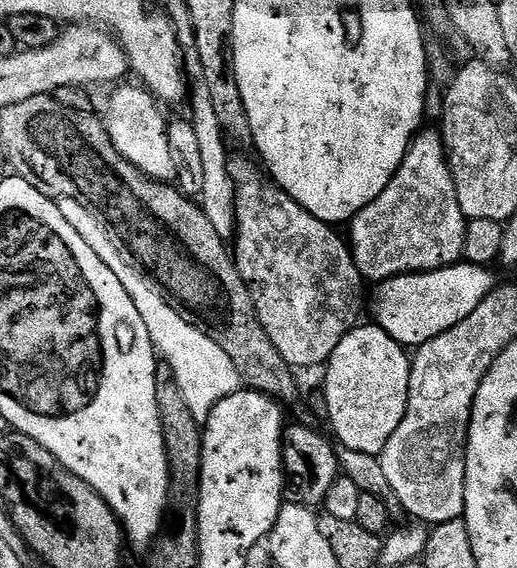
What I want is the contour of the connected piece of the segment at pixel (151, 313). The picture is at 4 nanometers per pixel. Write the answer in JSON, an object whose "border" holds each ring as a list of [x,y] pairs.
{"border":[[[58,199],[56,205],[63,217],[67,217],[71,229],[75,229],[75,233],[79,233],[79,237],[83,237],[83,241],[87,241],[95,253],[99,253],[103,265],[107,265],[107,269],[119,277],[123,289],[127,289],[127,297],[135,301],[135,309],[139,309],[139,317],[143,317],[143,325],[147,325],[153,349],[163,360],[164,366],[171,369],[173,379],[183,393],[183,401],[187,401],[187,409],[198,421],[208,419],[209,411],[216,403],[223,401],[223,397],[234,395],[242,386],[235,365],[231,365],[231,357],[227,357],[227,353],[223,353],[223,349],[219,349],[211,337],[195,329],[195,325],[187,325],[187,321],[183,321],[183,317],[179,317],[179,313],[175,313],[175,309],[163,301],[156,287],[150,284],[134,264],[122,257],[109,234],[99,225],[99,221],[95,221],[95,217],[91,217],[84,205],[74,199]]]}

